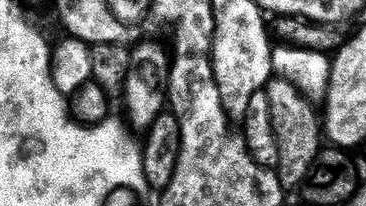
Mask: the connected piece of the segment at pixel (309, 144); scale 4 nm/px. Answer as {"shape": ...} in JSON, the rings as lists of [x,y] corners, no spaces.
{"shape":[[[283,83],[282,88],[271,87],[270,97],[270,121],[273,124],[273,135],[276,137],[278,147],[278,165],[276,167],[279,180],[286,190],[301,189],[308,170],[312,170],[312,162],[316,154],[324,147],[324,128],[320,123],[320,116],[314,113],[314,108],[305,97],[292,84]]]}

